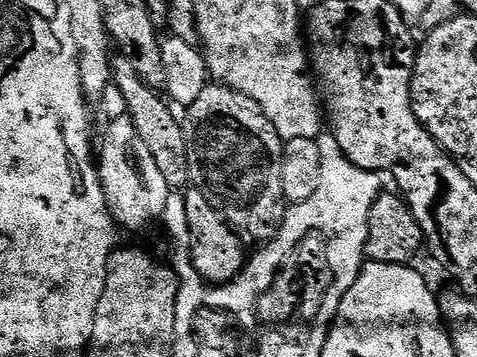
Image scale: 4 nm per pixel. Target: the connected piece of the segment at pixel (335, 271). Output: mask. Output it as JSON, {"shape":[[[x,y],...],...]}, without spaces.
{"shape":[[[321,133],[316,143],[318,152],[322,152],[322,173],[318,190],[306,201],[291,203],[285,209],[282,223],[288,226],[288,234],[296,234],[300,226],[316,226],[316,229],[324,230],[328,238],[332,238],[332,246],[336,246],[336,250],[326,250],[323,254],[325,263],[320,267],[321,284],[336,286],[336,290],[328,294],[328,302],[324,302],[324,315],[320,316],[320,322],[332,325],[346,292],[360,275],[366,258],[365,240],[369,236],[370,208],[384,186],[377,171],[358,168],[348,159],[342,148],[338,148],[338,140],[334,140],[332,133]]]}

